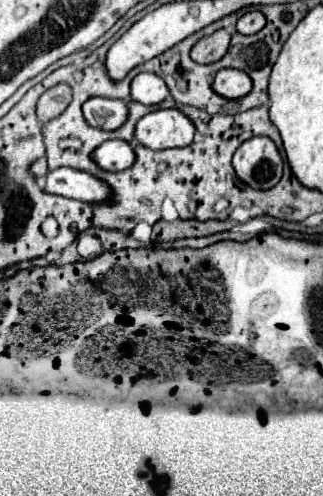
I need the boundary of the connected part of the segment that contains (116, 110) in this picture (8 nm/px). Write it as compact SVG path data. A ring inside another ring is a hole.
M90 97L82 105L82 115L90 127L98 127L104 131L118 129L128 117L128 105L122 99L106 99L106 97Z

